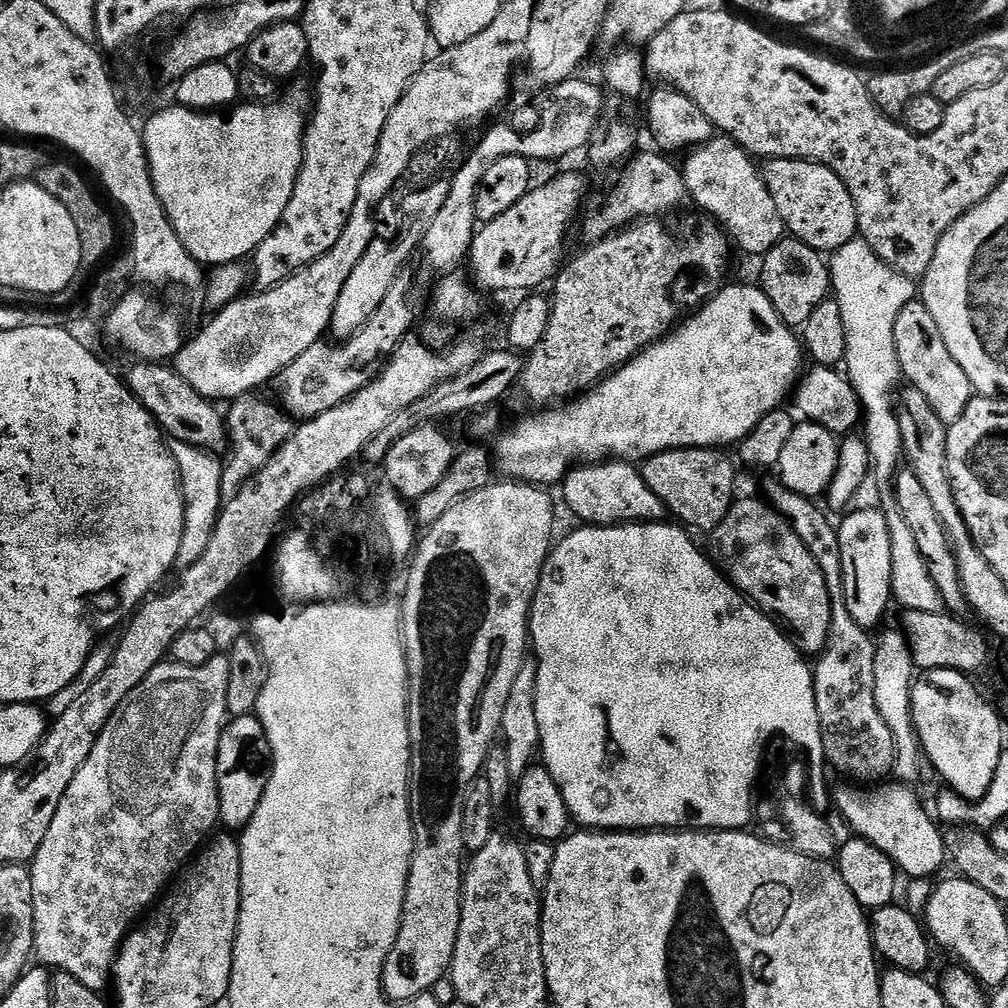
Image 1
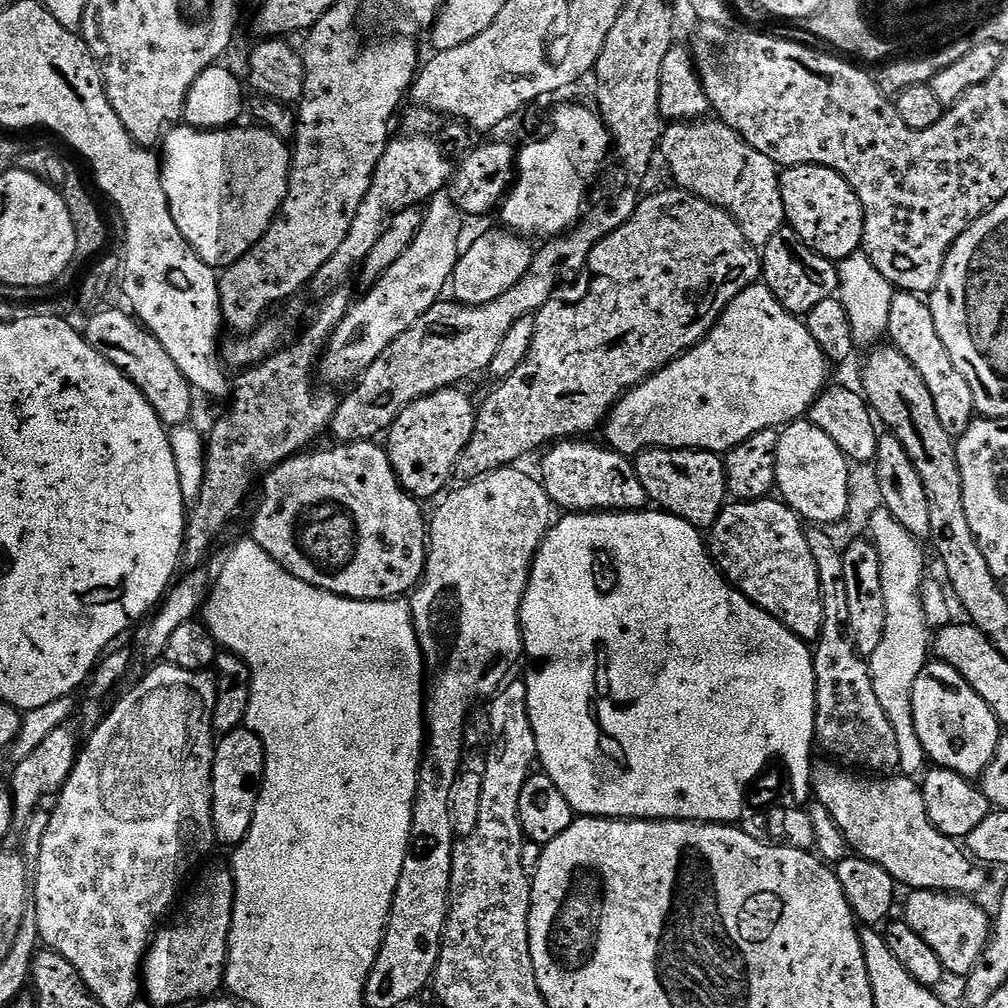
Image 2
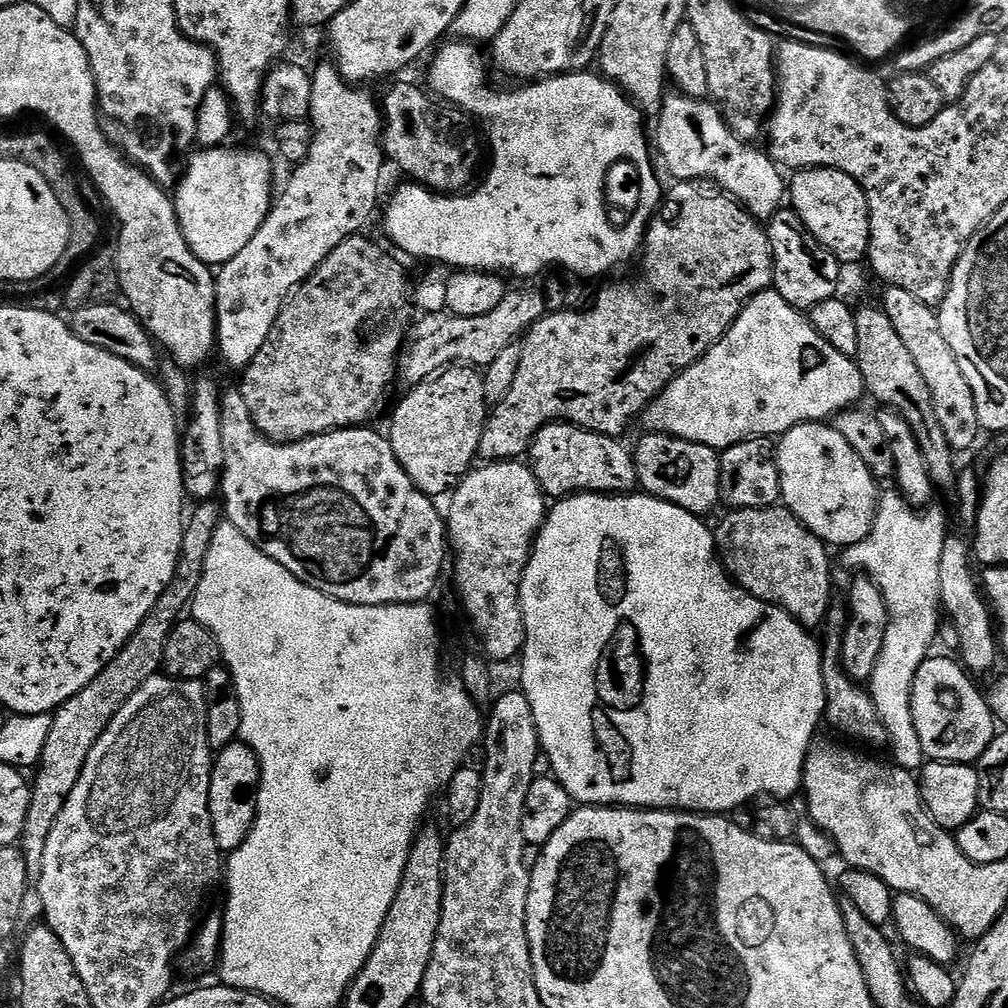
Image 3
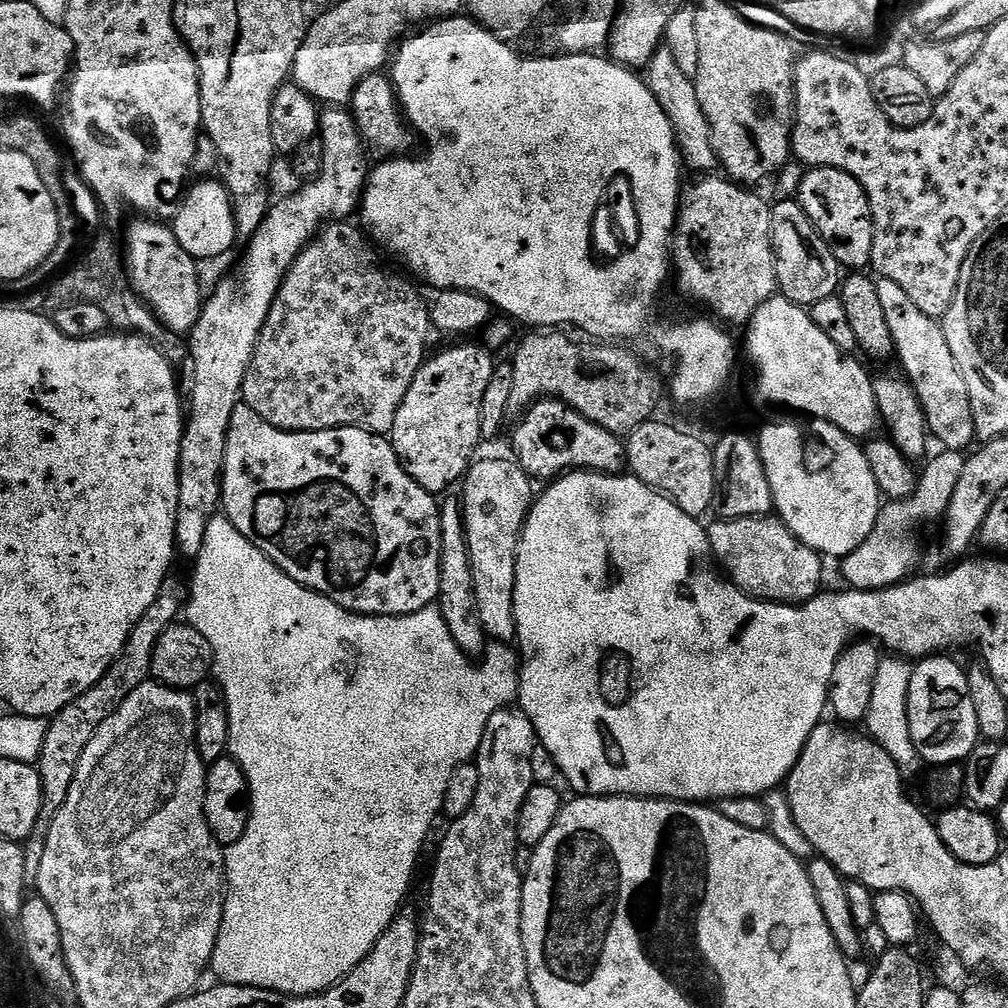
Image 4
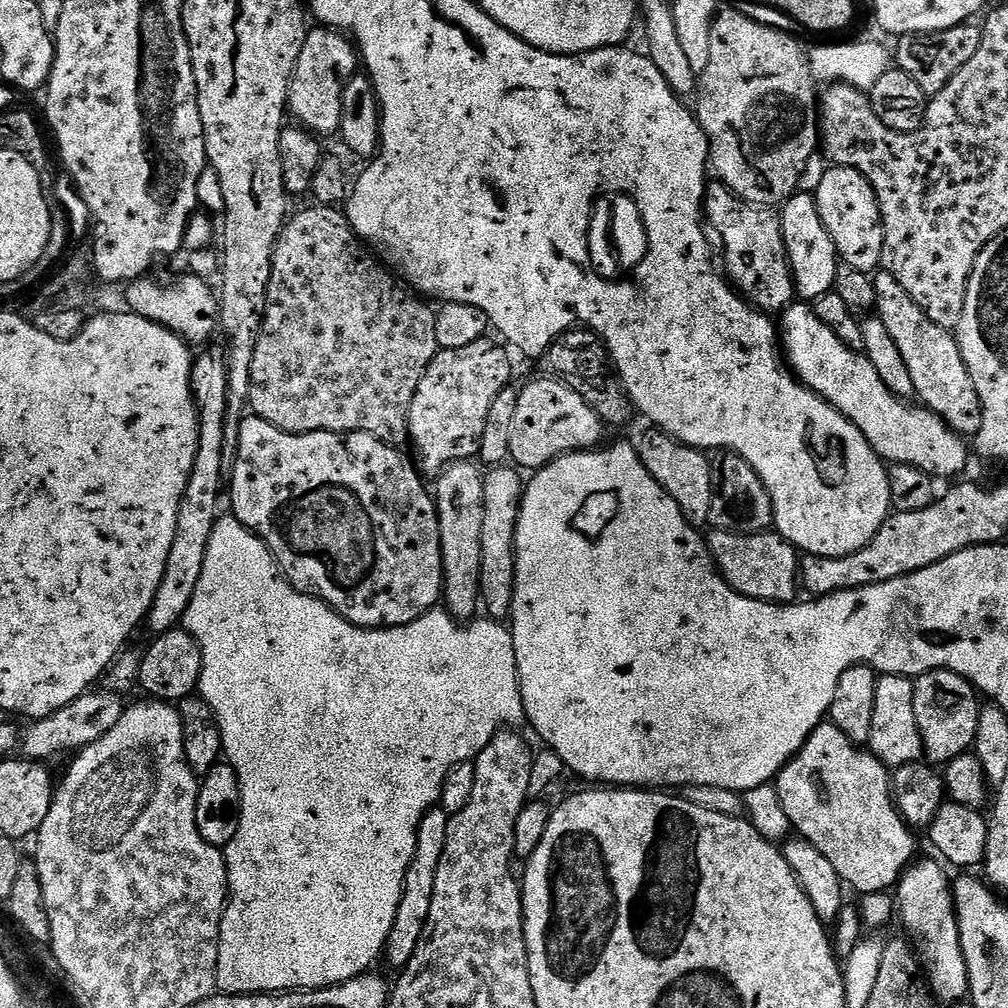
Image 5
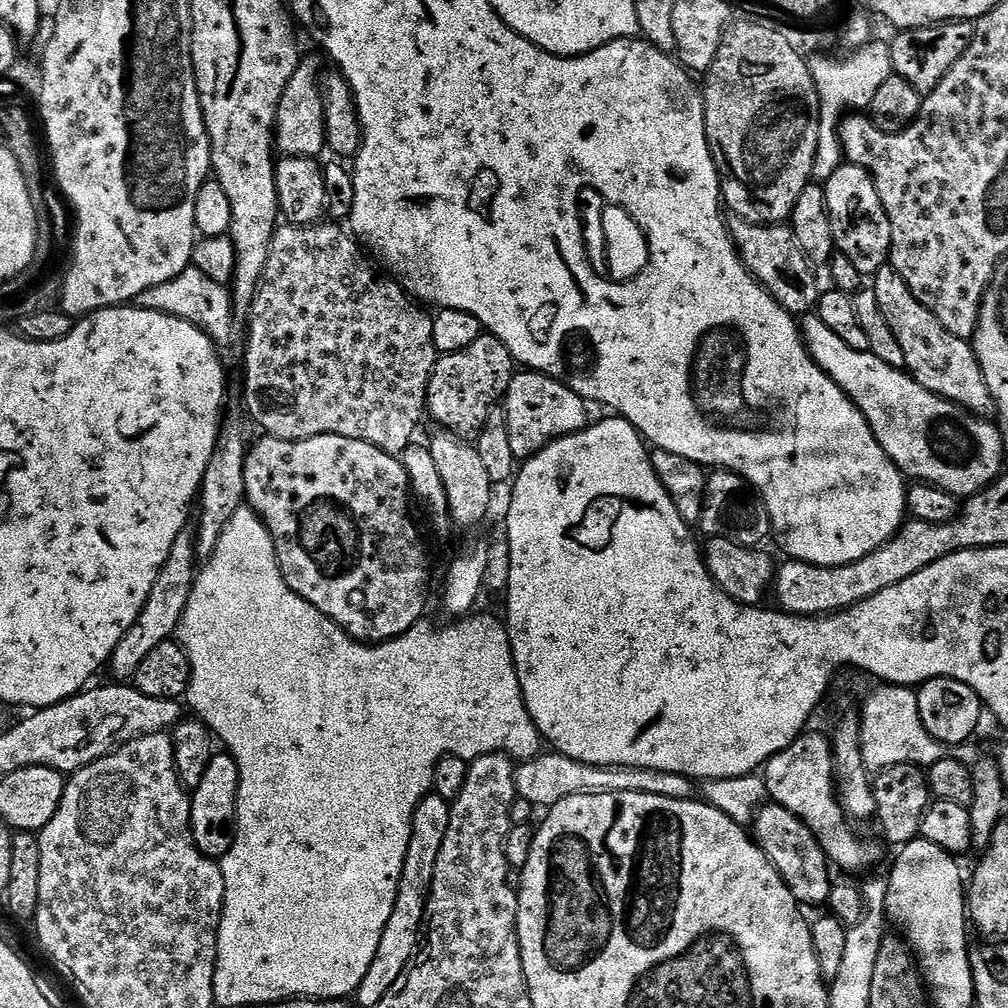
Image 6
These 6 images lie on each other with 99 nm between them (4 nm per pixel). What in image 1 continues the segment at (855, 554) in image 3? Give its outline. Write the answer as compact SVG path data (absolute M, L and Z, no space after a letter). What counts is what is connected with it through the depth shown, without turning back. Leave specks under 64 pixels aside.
M881 631L876 640L874 654L874 699L878 702L878 714L882 714L890 734L894 734L894 766L892 772L899 783L909 786L920 784L919 768L922 761L920 740L912 721L912 686L918 669L912 661L912 650L899 631Z

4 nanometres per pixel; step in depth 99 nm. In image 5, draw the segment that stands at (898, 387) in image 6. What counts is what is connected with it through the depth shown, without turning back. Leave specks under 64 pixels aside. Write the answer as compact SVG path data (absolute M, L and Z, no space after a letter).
M811 303L789 304L782 313L782 319L784 321L779 321L778 328L782 333L782 352L789 369L795 373L800 383L817 392L823 400L835 406L846 419L854 422L854 426L862 430L866 442L870 442L870 446L881 460L889 465L905 464L921 468L933 478L956 476L967 466L968 452L970 456L969 441L946 422L942 422L942 418L938 418L938 414L934 414L930 409L905 402L901 397L893 394L886 386L886 382L878 378L878 370L874 370L874 366L863 352L850 350L842 342L838 342L838 338L829 328L822 326L822 322L818 322Z

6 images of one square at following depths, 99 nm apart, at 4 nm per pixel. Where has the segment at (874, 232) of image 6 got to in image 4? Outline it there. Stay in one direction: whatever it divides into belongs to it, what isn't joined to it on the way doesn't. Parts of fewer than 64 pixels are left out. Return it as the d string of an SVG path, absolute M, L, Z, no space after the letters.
M814 168L805 171L798 193L800 204L810 222L828 241L838 262L848 270L864 270L872 262L872 207L864 188L850 174L837 168Z

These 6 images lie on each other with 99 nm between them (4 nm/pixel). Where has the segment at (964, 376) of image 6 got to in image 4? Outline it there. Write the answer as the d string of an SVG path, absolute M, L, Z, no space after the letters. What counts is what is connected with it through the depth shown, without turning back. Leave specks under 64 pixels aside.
M881 279L876 280L876 285L886 322L890 325L890 334L894 338L895 357L904 367L903 375L918 394L918 402L922 402L924 421L928 423L931 439L935 443L937 440L941 449L967 453L978 440L974 410L970 406L970 390L966 386L966 378L962 378L962 370L954 353L950 351L950 342L946 342L941 321L935 316L922 314L922 310L914 306L910 294L906 294L902 286Z

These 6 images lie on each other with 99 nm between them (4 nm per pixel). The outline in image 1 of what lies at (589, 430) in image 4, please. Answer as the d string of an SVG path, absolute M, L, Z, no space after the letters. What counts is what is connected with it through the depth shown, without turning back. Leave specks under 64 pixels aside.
M623 460L584 462L573 467L562 481L564 500L577 516L577 521L588 526L611 526L637 522L660 522L669 515L668 508L646 486L641 469Z

